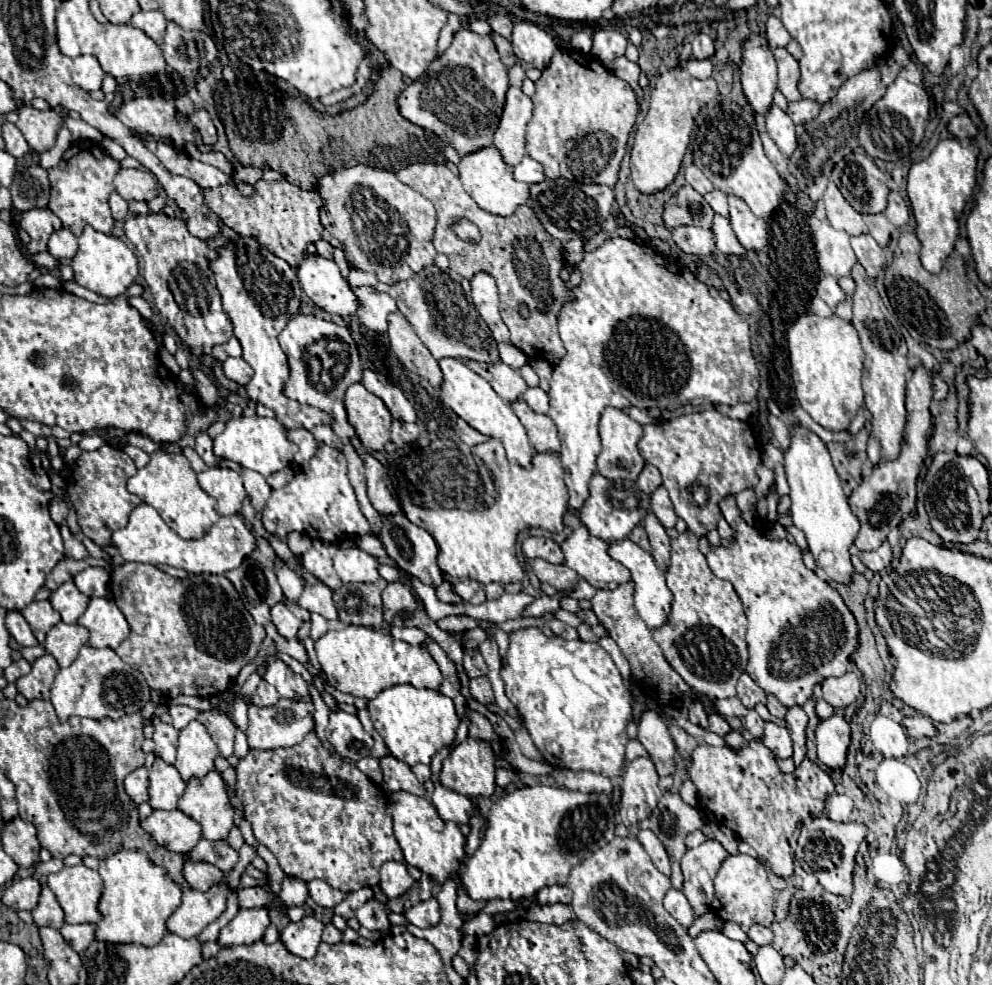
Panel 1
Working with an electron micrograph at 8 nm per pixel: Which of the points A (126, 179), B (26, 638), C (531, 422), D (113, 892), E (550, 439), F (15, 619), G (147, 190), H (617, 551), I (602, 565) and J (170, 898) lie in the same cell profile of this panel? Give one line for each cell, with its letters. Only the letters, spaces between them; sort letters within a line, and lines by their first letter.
A G
B F
C E
D J
H
I

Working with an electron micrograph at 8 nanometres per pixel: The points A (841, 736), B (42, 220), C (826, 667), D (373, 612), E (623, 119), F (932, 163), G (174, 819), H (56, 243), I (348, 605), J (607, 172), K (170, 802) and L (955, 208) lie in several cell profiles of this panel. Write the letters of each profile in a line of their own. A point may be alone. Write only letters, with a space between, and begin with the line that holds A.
A
B
C
D I
E J
F L
G
H
K

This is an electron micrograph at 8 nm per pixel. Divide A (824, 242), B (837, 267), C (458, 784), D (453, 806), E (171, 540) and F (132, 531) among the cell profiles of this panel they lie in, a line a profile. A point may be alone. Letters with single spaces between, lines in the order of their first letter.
A B
C
D
E F

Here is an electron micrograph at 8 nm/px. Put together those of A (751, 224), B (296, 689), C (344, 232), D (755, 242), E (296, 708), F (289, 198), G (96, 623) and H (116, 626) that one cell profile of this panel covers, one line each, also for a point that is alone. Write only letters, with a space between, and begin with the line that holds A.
A D
B
C
E
F
G H

